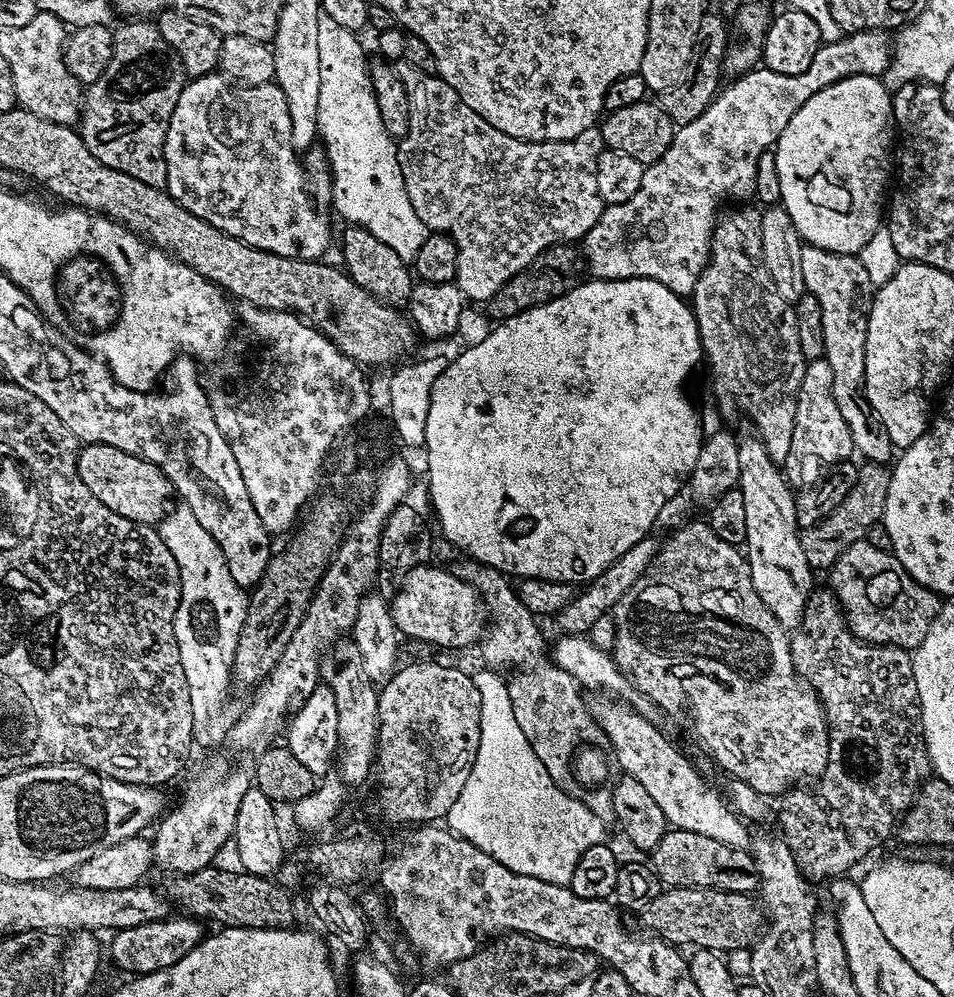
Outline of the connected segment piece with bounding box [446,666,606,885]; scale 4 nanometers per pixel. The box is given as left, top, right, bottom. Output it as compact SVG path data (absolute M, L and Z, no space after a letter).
M487 666L481 669L471 673L480 695L478 748L458 802L448 811L447 827L518 874L568 885L578 858L590 846L605 843L605 817L594 814L552 781L514 718L505 677Z

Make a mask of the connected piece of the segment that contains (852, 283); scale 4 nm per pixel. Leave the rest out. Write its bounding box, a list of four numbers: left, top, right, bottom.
[802,246,894,464]

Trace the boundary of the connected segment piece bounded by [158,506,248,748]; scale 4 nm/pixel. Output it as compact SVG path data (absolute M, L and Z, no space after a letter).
M187 506L173 511L164 517L158 525L158 531L170 554L174 554L174 562L180 567L180 605L174 618L174 634L180 644L180 661L186 674L186 686L190 690L190 710L192 711L192 739L197 745L208 748L211 744L225 743L232 727L238 719L237 713L224 712L224 703L228 700L228 687L233 687L232 663L234 650L238 646L238 638L242 630L242 622L246 618L248 596L245 589L236 585L230 578L230 570L226 570L226 562L222 558L222 550L218 550L218 542L202 530L198 518Z

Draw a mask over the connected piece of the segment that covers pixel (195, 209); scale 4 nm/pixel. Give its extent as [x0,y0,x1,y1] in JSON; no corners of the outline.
[164,74,328,260]

